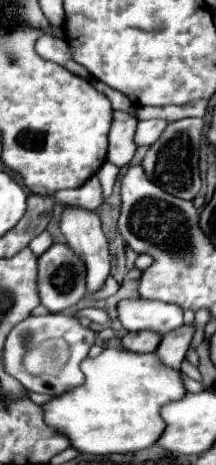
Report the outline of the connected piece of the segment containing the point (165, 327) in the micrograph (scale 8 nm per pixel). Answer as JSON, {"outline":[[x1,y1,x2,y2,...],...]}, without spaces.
{"outline":[[127,299,117,305,117,313,127,331,153,331,167,335,183,325,183,309,161,301]]}

